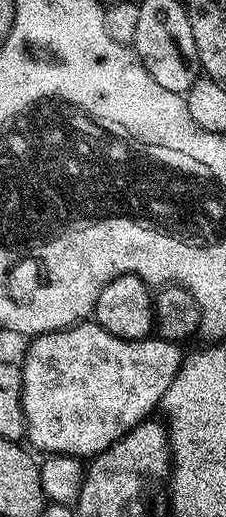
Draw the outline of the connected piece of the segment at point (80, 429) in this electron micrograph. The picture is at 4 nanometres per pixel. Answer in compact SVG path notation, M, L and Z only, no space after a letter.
M93 320L78 322L76 326L69 326L66 330L53 330L50 334L38 334L30 342L33 343L30 344L29 351L25 354L25 362L23 361L23 365L21 366L25 433L27 435L28 445L32 447L34 451L45 450L44 453L46 455L70 454L73 458L88 460L95 457L99 452L111 448L111 444L118 442L131 428L135 428L141 422L146 421L146 419L152 415L149 413L151 413L156 406L158 408L164 403L167 388L171 388L175 376L183 365L183 353L181 354L180 350L182 347L178 345L178 343L169 342L165 338L158 338L156 336L136 338L135 340L111 336L111 332L107 332Z

